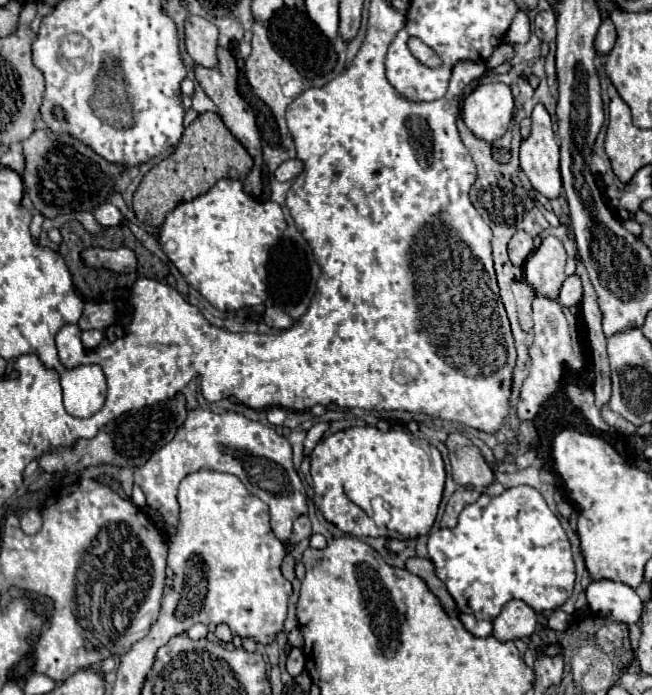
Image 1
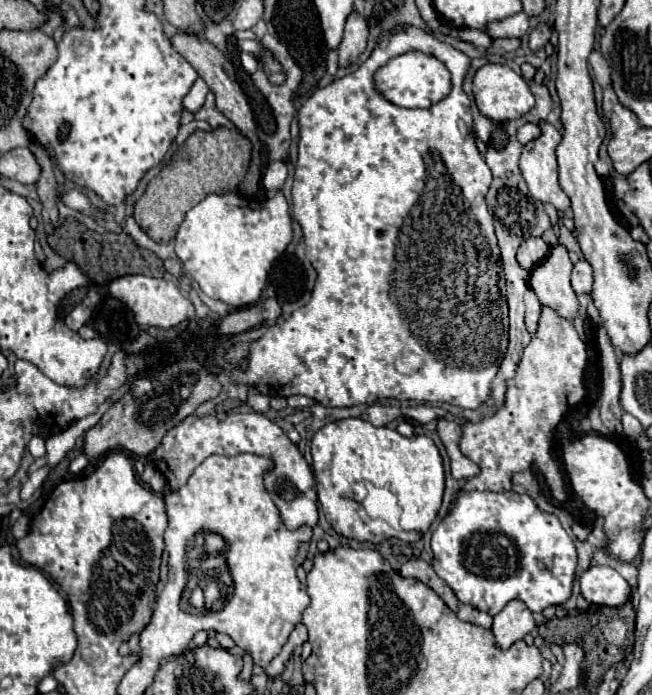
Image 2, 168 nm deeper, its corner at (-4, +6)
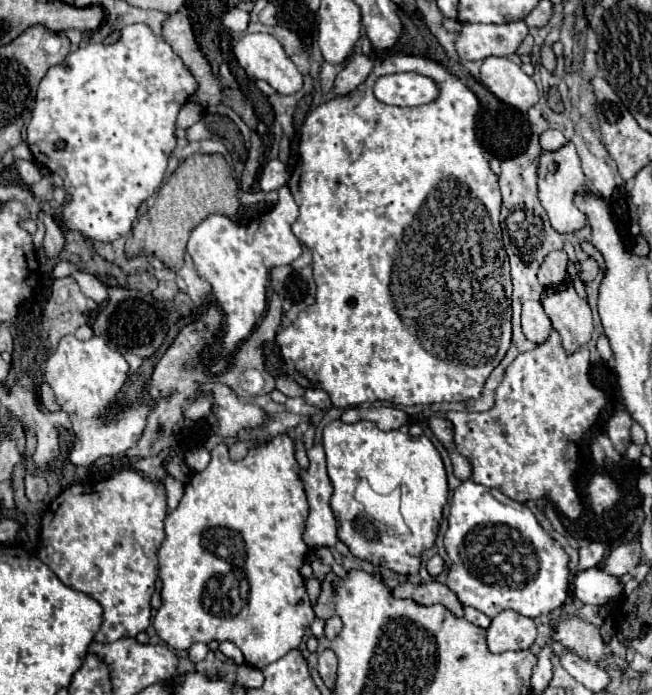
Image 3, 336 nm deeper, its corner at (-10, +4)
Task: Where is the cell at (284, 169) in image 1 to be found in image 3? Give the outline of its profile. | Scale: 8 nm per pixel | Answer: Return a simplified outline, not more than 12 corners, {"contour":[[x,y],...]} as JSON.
{"contour":[[278,159],[268,161],[258,187],[278,191],[290,179],[286,165]]}

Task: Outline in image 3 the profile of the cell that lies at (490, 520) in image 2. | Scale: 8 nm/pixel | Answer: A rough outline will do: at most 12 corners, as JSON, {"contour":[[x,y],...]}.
{"contour":[[468,479],[446,585],[488,617],[564,605],[570,557],[528,505]]}

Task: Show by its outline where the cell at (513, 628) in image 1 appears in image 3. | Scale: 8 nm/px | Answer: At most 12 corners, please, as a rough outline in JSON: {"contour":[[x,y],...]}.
{"contour":[[512,609],[492,619],[492,653],[528,649],[536,623]]}

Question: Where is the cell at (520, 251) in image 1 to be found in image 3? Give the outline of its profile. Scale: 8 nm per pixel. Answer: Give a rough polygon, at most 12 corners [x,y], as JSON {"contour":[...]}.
{"contour":[[552,251],[538,269],[544,287],[560,285],[566,279],[564,251]]}

